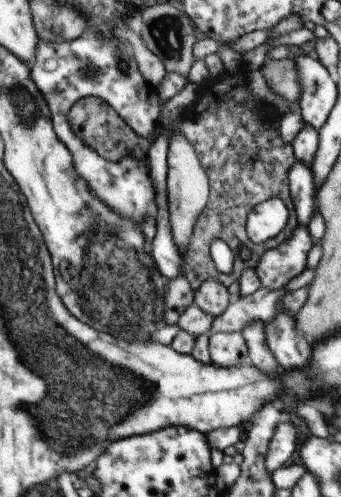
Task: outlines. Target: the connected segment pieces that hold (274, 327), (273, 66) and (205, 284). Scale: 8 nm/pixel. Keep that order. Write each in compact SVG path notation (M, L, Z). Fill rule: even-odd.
M281 309L263 326L266 345L278 366L303 368L301 364L309 358L309 348L301 338L292 314Z
M292 59L265 60L259 72L271 92L278 98L287 102L297 102L300 88L296 81L296 70Z
M213 279L204 280L194 292L192 302L211 318L215 318L225 312L230 303L226 286Z

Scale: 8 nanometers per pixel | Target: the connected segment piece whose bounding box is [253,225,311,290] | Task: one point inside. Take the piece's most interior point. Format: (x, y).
(276, 266)

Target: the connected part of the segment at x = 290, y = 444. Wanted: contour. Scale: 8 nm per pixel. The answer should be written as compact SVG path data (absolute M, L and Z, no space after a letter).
M283 418L274 428L265 455L265 468L272 470L279 468L295 459L295 442L297 442L296 424Z

